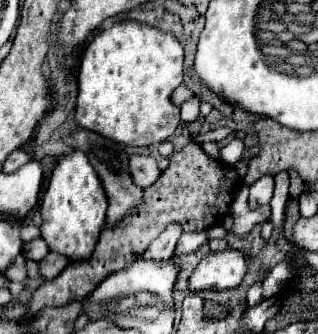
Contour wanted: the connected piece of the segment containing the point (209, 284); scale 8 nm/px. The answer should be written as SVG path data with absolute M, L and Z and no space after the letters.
M227 249L223 253L209 253L189 279L191 291L205 291L205 289L235 289L241 285L247 273L247 259L241 251Z

